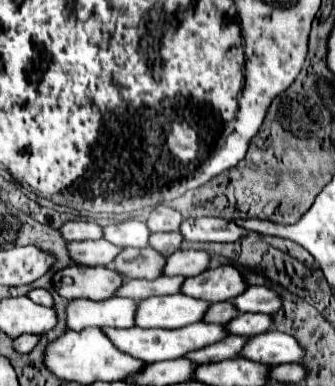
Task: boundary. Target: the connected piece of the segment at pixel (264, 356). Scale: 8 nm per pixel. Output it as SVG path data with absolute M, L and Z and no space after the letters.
M272 329L252 337L248 345L242 349L242 357L268 365L280 365L302 361L304 349L292 335Z

